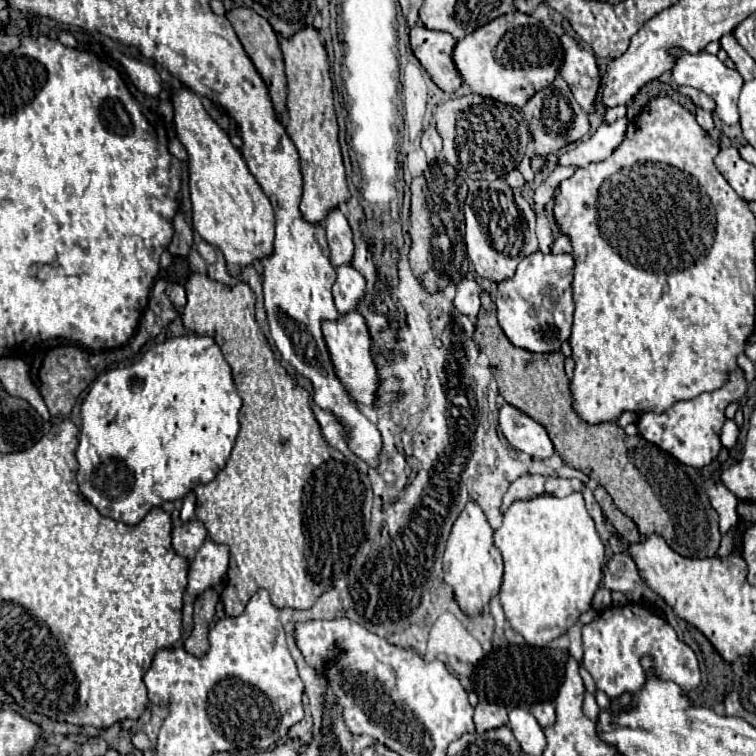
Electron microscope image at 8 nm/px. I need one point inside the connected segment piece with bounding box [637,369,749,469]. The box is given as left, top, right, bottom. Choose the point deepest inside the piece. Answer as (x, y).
(690, 430)

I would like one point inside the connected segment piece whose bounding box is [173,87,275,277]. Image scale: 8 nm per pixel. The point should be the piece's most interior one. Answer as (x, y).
(230, 210)

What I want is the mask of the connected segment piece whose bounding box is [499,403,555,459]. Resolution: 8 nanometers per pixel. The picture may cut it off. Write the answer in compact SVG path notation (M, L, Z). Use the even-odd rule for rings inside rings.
M503 405L499 411L499 427L513 449L523 451L537 459L547 459L555 453L547 431L533 421L529 415L521 413L513 405Z

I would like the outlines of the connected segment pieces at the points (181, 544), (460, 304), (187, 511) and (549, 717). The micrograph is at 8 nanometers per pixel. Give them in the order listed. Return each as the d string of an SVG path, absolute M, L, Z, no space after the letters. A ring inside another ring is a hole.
M189 521L183 523L181 527L173 529L173 549L177 551L177 555L185 557L187 561L193 561L193 555L197 555L199 547L205 543L207 539L207 531L199 521Z
M463 279L457 287L455 297L453 297L453 305L463 315L475 317L479 313L479 307L481 307L479 293L481 293L481 285L475 279Z
M193 493L187 495L187 499L183 501L183 509L181 509L181 521L189 521L195 515L195 497Z
M541 702L534 704L531 707L531 713L533 717L539 721L539 725L545 729L545 727L551 727L555 723L555 707L552 702Z

